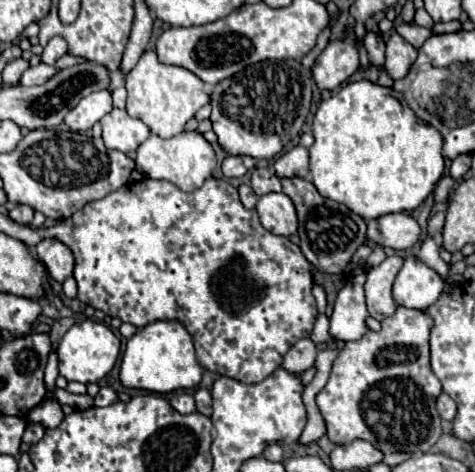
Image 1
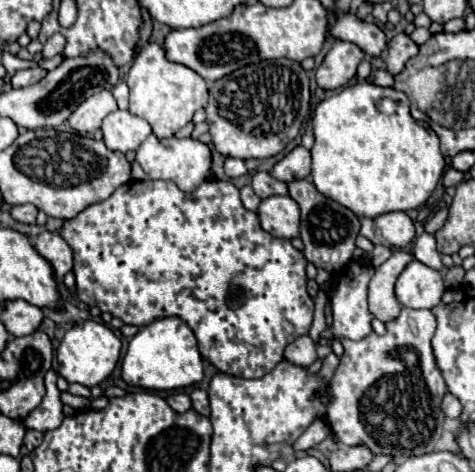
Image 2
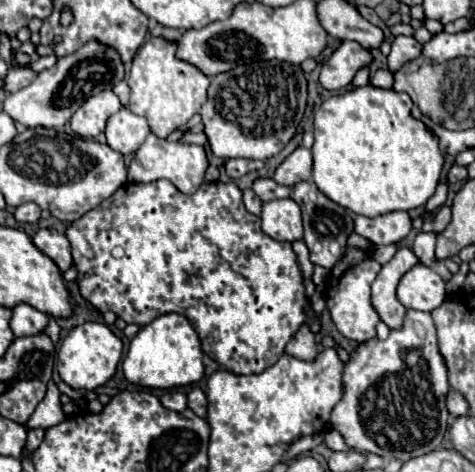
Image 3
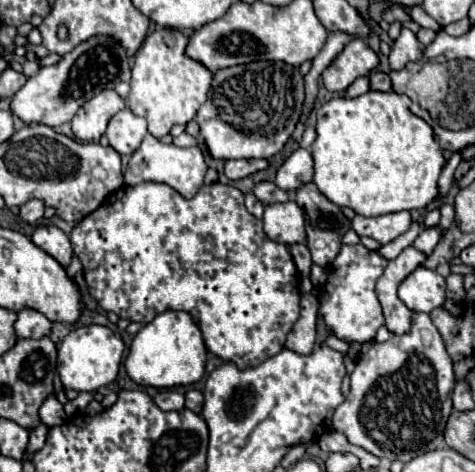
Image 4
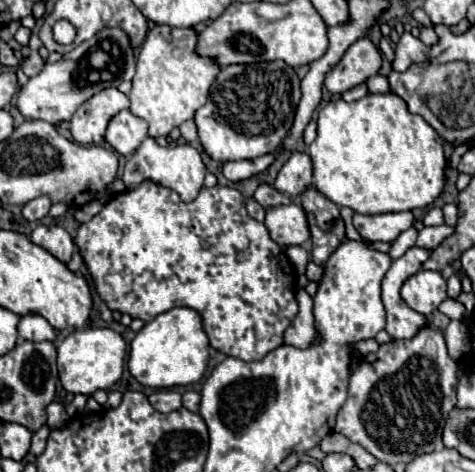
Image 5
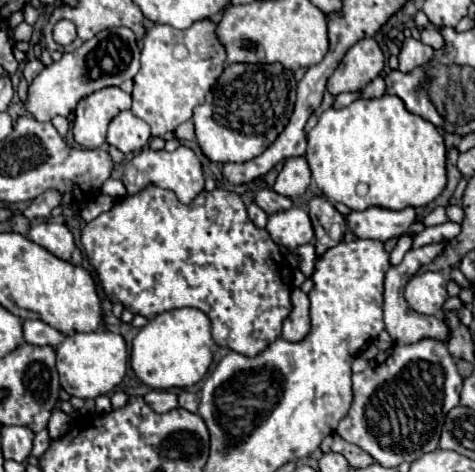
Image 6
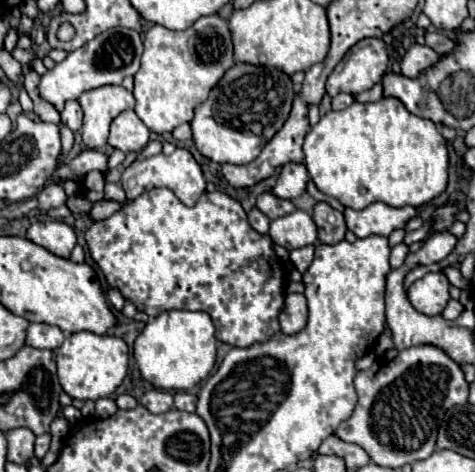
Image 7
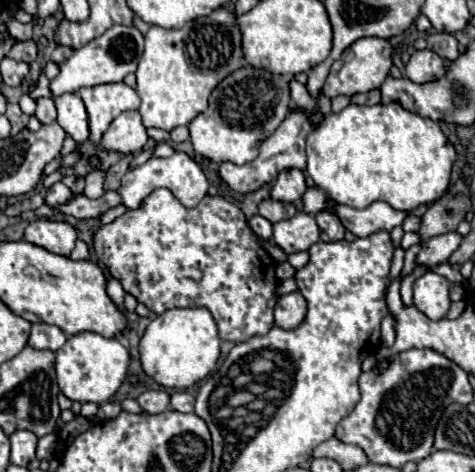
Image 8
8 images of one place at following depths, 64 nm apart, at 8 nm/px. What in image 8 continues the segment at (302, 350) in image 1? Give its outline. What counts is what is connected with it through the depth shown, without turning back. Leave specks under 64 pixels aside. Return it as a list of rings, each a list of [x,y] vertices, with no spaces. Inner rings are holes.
[[[300,292],[280,296],[276,310],[274,310],[274,318],[280,328],[294,330],[302,324],[304,316],[306,316],[306,300]]]

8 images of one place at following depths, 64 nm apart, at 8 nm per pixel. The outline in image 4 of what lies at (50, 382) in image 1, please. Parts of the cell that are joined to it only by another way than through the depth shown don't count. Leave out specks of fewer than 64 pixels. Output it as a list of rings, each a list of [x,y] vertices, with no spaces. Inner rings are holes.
[[[50,394],[50,396],[42,402],[42,406],[40,406],[40,410],[38,410],[38,418],[40,418],[40,422],[46,424],[48,428],[66,422],[64,408],[62,408],[62,404],[58,402],[58,398],[56,398],[54,394]]]

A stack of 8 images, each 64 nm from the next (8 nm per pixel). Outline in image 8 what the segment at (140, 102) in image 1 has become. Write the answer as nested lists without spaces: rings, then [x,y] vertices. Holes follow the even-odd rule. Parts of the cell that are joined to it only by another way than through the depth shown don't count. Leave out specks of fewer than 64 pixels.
[[[218,8],[210,16],[196,18],[180,30],[150,26],[150,30],[146,32],[146,48],[136,70],[136,92],[142,100],[138,108],[142,124],[146,128],[162,128],[162,130],[172,130],[176,126],[188,124],[208,106],[208,96],[216,88],[216,84],[240,66],[242,66],[240,30],[236,28],[236,16],[230,14],[226,8]]]

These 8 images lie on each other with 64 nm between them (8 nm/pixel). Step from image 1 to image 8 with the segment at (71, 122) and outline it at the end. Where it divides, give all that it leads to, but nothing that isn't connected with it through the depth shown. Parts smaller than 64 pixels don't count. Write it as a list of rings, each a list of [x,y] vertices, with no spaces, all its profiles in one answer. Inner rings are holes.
[[[100,84],[92,88],[82,88],[80,98],[84,100],[88,112],[88,140],[92,144],[100,144],[110,122],[124,110],[136,110],[140,106],[140,98],[134,88],[120,84]]]

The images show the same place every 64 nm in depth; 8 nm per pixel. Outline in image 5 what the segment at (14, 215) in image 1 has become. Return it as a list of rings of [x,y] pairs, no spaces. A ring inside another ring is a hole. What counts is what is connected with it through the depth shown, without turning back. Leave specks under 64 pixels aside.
[[[40,196],[40,198],[34,198],[28,204],[24,204],[22,216],[30,222],[38,222],[48,214],[48,208],[50,208],[50,200],[46,196]]]

